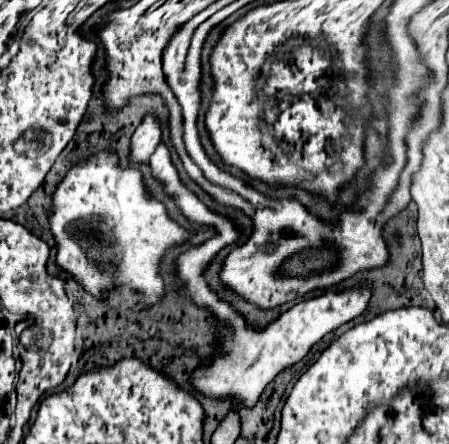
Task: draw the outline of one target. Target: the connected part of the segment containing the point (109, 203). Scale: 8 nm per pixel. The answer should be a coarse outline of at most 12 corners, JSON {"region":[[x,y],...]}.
{"region":[[117,156],[53,194],[57,264],[85,290],[163,296],[189,234]]}

